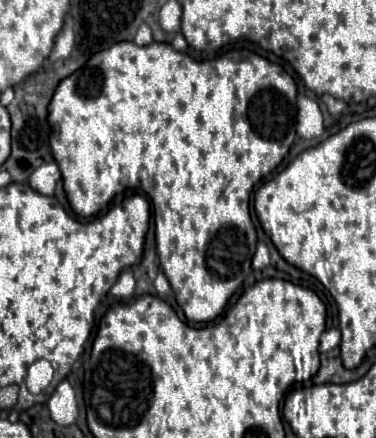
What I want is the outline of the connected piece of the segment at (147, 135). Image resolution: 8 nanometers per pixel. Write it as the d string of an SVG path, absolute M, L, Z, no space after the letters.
M119 42L107 50L91 56L89 62L85 64L85 68L77 70L75 74L65 78L57 86L53 100L49 104L49 120L55 120L49 144L51 144L53 158L61 168L63 186L65 186L69 204L77 216L91 218L91 216L99 214L103 208L107 208L107 204L117 194L123 194L127 190L145 192L154 211L156 250L160 269L167 276L167 280L173 288L173 294L177 298L177 304L183 310L185 318L189 322L205 324L205 322L213 322L225 310L229 298L241 288L243 280L251 272L251 260L253 260L255 246L257 246L257 233L251 222L251 214L249 214L251 190L257 182L261 182L265 176L269 176L281 164L281 160L285 158L285 154L289 152L289 148L295 140L295 122L297 122L295 100L297 100L295 80L279 64L273 64L249 50L233 50L233 52L219 56L217 60L195 62L187 54L175 52L171 48L171 44L153 42L149 46L137 46L133 42Z

